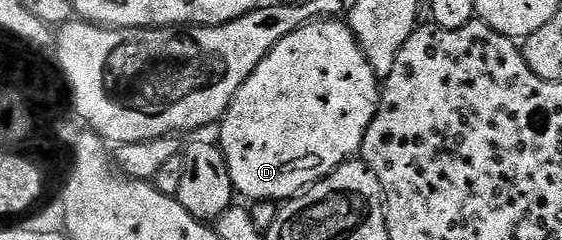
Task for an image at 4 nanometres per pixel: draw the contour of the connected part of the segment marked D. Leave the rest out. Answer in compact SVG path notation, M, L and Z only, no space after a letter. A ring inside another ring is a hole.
M318 20L308 22L306 26L300 26L291 36L283 36L275 48L271 48L269 55L259 63L255 72L247 76L247 80L235 92L227 112L221 117L219 129L221 129L221 139L219 145L223 156L227 160L227 172L231 172L231 184L238 195L241 194L250 203L255 202L275 202L284 203L286 200L300 194L301 191L313 186L320 178L326 178L335 168L339 168L344 162L350 161L354 156L360 155L363 136L371 124L371 120L377 111L379 101L379 79L377 73L367 64L367 56L363 56L357 38L349 29L348 25L341 20Z

